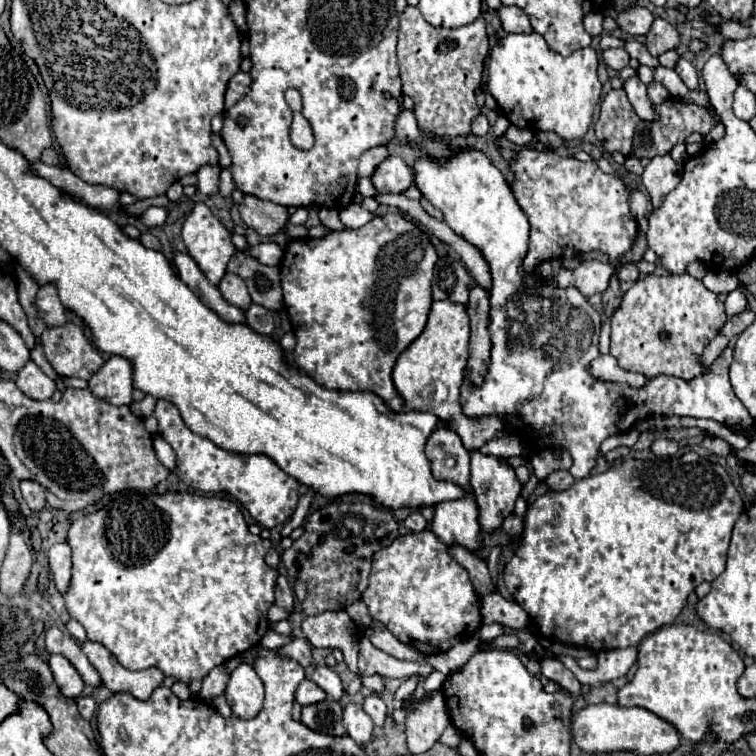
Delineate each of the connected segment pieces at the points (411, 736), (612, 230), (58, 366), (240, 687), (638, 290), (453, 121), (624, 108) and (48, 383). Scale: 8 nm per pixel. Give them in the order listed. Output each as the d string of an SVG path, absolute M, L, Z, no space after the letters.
M434 692L428 702L418 702L406 722L406 738L412 754L428 752L450 724L442 692Z
M534 148L518 150L516 158L510 162L510 170L514 172L514 198L530 222L530 246L522 264L526 274L532 274L544 260L550 258L574 258L582 252L600 250L610 260L616 260L632 248L638 224L630 214L630 188L622 178L602 172L596 162L580 162L576 158L558 156L554 150L540 152Z
M70 322L60 328L46 328L42 334L42 348L60 376L88 380L104 364L102 354L92 346L84 330Z
M242 662L228 680L224 690L226 702L232 708L232 714L244 720L258 716L264 704L264 684L252 664Z
M648 274L624 294L620 308L612 316L610 354L628 372L640 372L644 376L684 376L692 380L702 372L698 362L702 350L716 338L724 322L724 304L700 280L690 274Z
M408 6L408 8L402 12L402 16L400 16L400 30L398 30L398 64L400 64L400 78L402 78L402 84L404 84L404 94L410 96L410 98L416 102L416 106L414 106L414 116L416 116L418 128L420 128L422 132L426 132L426 134L430 134L430 136L450 136L450 138L454 138L454 136L468 136L468 134L470 134L470 122L472 122L474 116L480 114L480 108L478 108L476 98L474 98L474 90L480 86L480 80L482 80L482 64L484 64L486 56L488 56L488 36L486 36L486 24L484 24L484 18L482 18L482 16L480 16L476 22L466 24L466 26L460 26L460 28L442 28L442 26L436 28L436 26L428 24L428 22L422 18L422 14L418 12L416 6Z
M610 90L600 106L600 116L596 122L596 136L606 152L622 152L630 156L632 136L638 124L638 114L634 112L624 90Z
M32 360L18 372L16 384L28 398L34 400L48 400L56 390L56 382L48 378Z

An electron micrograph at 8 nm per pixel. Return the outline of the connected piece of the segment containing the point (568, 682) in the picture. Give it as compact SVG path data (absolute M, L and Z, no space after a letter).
M542 660L542 674L548 680L558 682L564 690L568 690L572 696L582 696L582 684L574 678L574 674L560 662L560 660Z

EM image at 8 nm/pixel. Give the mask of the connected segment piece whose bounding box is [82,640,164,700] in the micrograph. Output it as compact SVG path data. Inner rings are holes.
M86 640L82 644L84 654L88 660L94 664L94 668L102 676L102 684L108 686L114 694L116 692L126 692L132 694L138 700L146 700L156 686L162 684L164 676L158 672L158 668L146 668L140 672L132 672L124 668L112 654L106 650L102 644Z

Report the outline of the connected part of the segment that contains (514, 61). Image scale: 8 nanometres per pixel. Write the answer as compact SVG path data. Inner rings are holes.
M532 32L532 34L506 34L492 50L488 56L488 82L486 90L496 98L502 114L518 128L526 128L532 132L538 130L552 130L560 134L564 140L580 140L594 114L594 106L600 100L602 94L602 84L596 76L596 66L598 66L598 54L594 48L582 48L572 52L570 56L560 56L558 52L550 50L546 40Z

